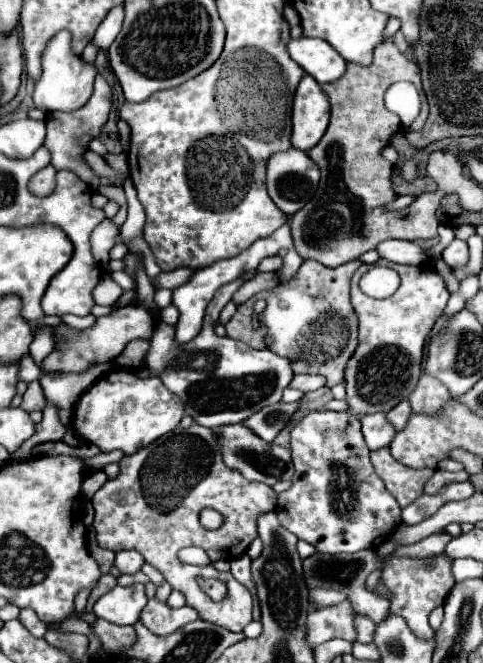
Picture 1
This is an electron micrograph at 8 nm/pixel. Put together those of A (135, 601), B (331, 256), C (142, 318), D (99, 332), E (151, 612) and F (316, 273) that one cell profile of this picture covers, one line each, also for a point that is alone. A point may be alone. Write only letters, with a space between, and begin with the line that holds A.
A
B
C D
E
F

